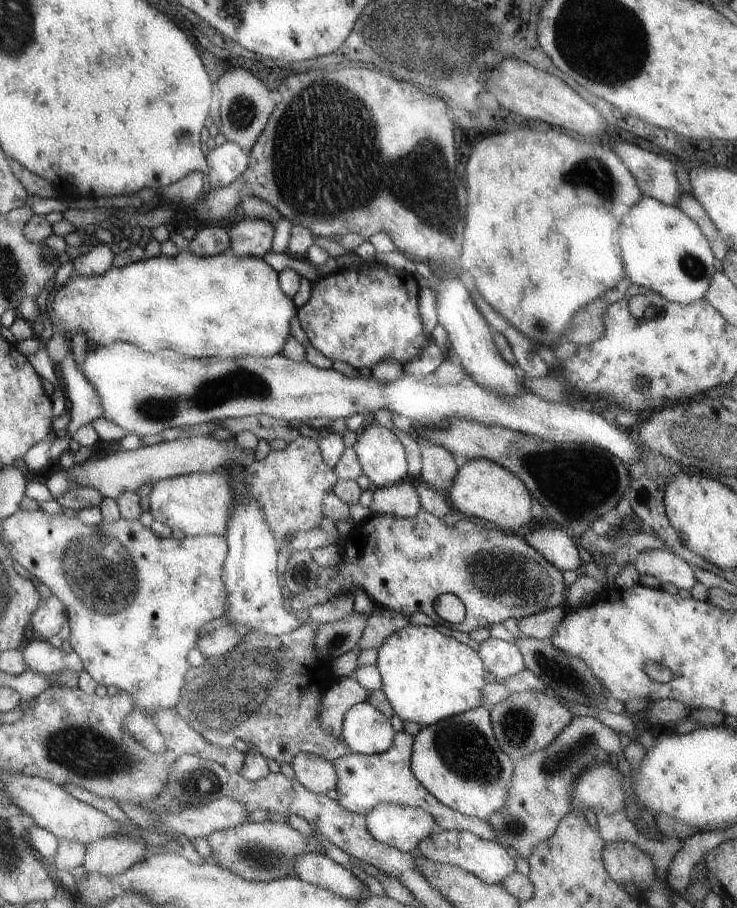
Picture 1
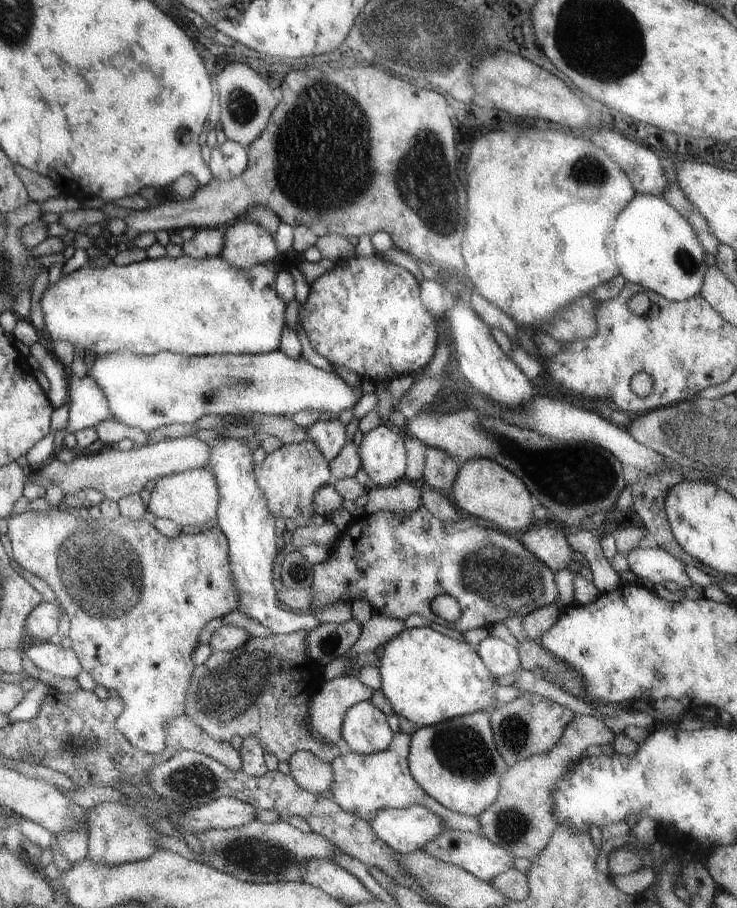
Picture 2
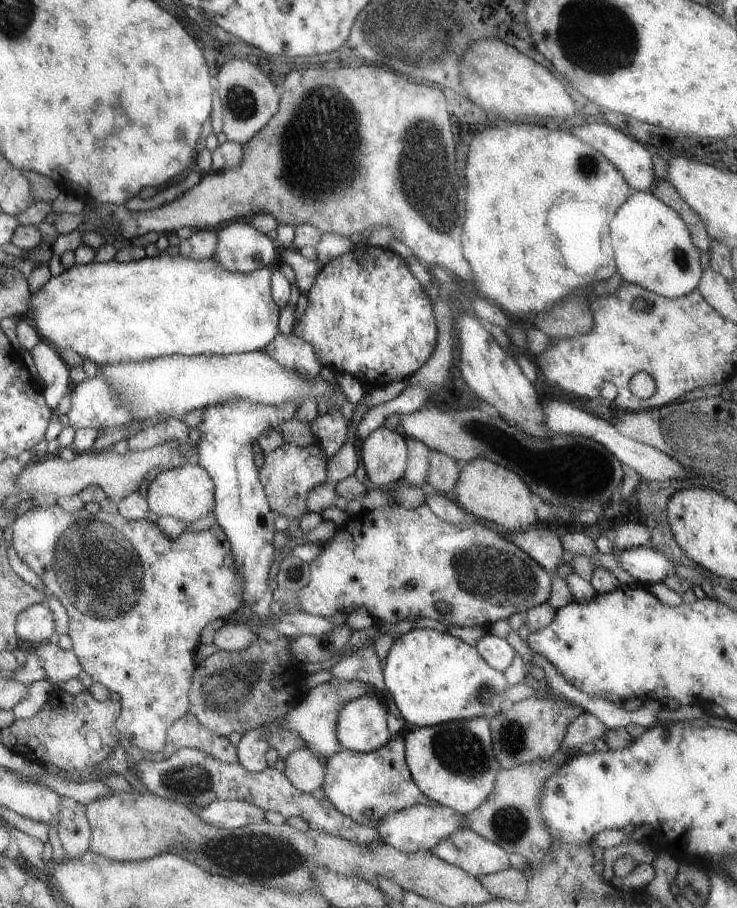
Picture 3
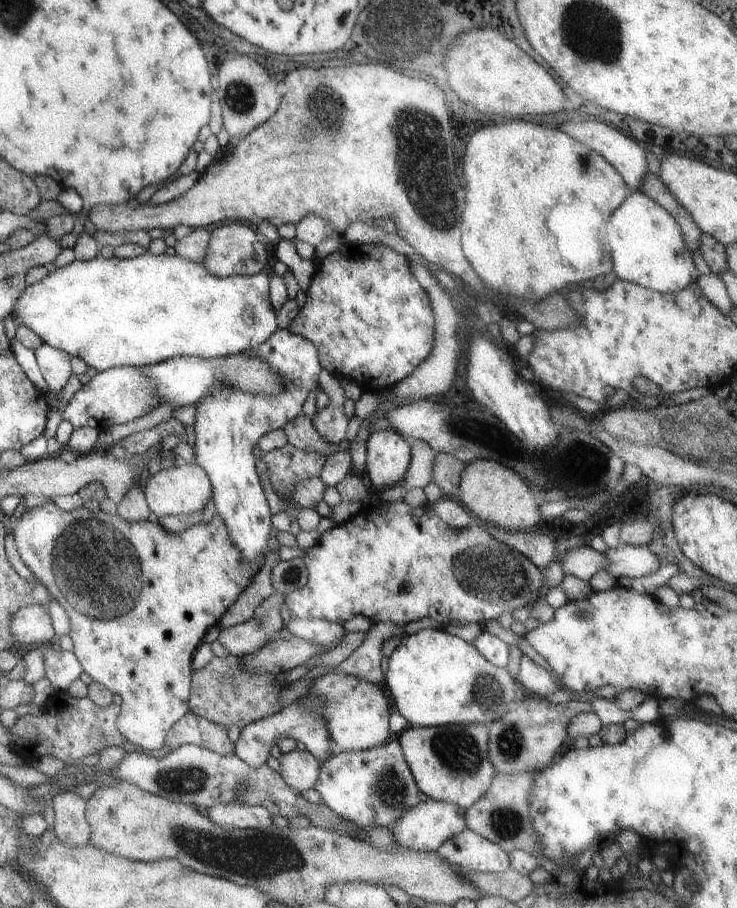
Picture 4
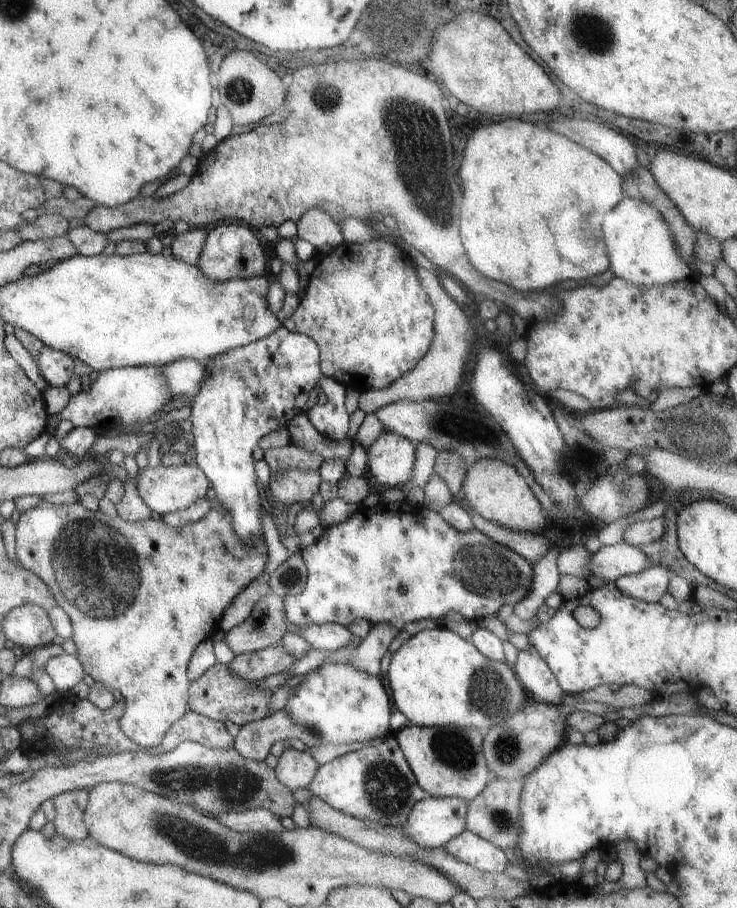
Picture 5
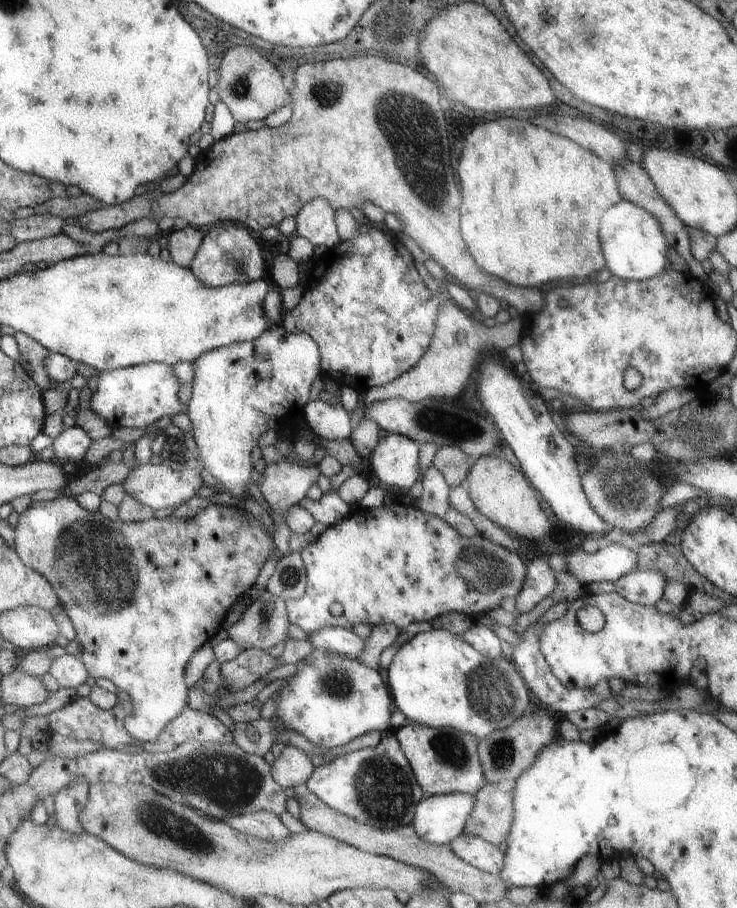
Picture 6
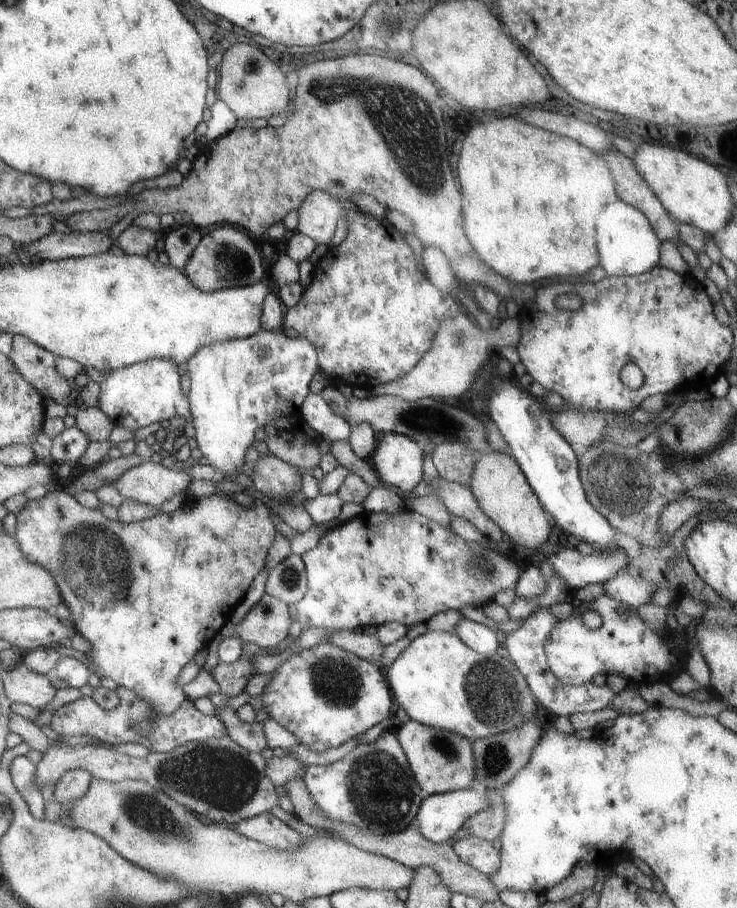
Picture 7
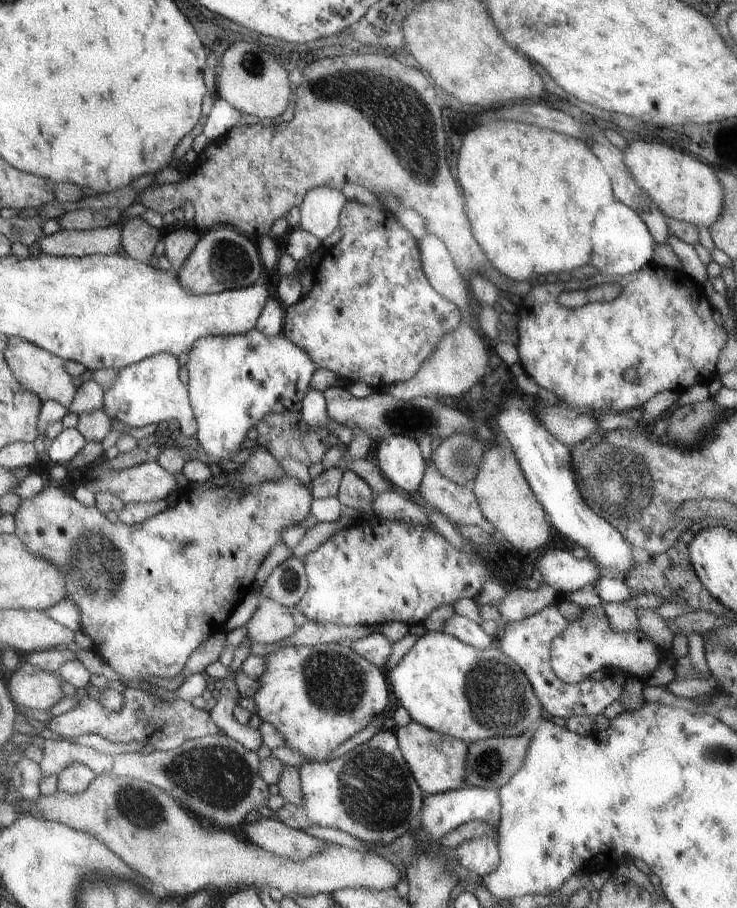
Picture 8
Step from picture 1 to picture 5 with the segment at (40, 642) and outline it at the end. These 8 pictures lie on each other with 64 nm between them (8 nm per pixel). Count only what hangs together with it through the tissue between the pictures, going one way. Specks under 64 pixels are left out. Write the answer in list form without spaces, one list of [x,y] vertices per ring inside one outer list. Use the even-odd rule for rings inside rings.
[[[65,652],[48,658],[43,669],[53,681],[56,691],[61,692],[67,692],[85,675],[77,657]]]

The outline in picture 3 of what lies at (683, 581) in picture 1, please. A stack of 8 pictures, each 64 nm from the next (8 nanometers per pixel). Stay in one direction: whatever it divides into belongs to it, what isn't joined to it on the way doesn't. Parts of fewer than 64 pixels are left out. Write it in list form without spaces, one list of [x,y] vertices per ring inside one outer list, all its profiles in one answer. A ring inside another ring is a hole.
[[[641,544],[620,551],[617,563],[623,571],[634,578],[637,584],[645,583],[650,586],[675,574],[673,562],[651,547],[645,547]]]

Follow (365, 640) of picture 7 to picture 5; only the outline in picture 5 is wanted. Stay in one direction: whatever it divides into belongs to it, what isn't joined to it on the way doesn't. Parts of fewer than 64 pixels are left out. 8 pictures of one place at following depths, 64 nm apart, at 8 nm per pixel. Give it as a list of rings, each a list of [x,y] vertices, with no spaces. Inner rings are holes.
[[[335,623],[309,624],[307,628],[298,626],[297,630],[307,644],[321,650],[338,650],[349,645],[353,639],[353,634],[347,627]]]

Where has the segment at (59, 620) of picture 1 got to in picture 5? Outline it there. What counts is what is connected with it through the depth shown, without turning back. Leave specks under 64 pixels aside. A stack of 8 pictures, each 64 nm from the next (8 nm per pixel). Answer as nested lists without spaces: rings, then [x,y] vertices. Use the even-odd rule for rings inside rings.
[[[34,604],[17,605],[8,611],[3,632],[15,647],[25,648],[49,645],[56,635],[49,622],[48,611]]]

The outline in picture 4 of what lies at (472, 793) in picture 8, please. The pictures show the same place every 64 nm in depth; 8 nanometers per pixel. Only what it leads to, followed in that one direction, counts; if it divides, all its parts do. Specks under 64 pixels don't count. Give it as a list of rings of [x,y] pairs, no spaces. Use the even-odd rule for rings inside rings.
[[[427,799],[419,804],[411,806],[395,824],[391,830],[391,838],[401,849],[411,851],[436,851],[445,840],[449,840],[458,832],[466,828],[464,823],[464,812],[453,802],[441,802],[439,800]]]

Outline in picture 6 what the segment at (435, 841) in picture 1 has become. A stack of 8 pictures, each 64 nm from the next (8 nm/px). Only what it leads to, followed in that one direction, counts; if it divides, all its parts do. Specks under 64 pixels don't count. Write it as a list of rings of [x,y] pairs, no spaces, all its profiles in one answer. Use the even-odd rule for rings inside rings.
[[[461,832],[448,842],[448,846],[457,858],[474,866],[478,871],[497,875],[503,868],[504,851],[478,836]]]

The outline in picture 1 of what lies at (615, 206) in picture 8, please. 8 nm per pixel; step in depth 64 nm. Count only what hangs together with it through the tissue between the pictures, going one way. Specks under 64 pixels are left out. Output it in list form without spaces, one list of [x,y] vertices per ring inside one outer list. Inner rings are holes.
[[[641,196],[619,220],[617,238],[617,252],[625,276],[632,284],[656,292],[675,304],[703,299],[715,274],[715,256],[699,226],[679,208]]]

